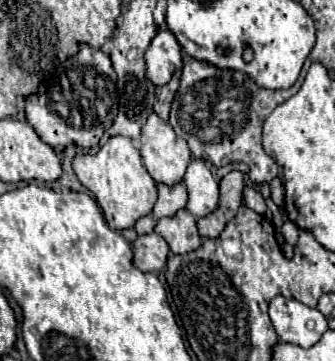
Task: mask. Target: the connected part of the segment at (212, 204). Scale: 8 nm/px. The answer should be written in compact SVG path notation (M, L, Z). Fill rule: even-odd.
M192 159L186 175L184 185L188 189L188 205L186 209L196 217L206 217L218 209L218 181L214 179L210 167L202 159Z

